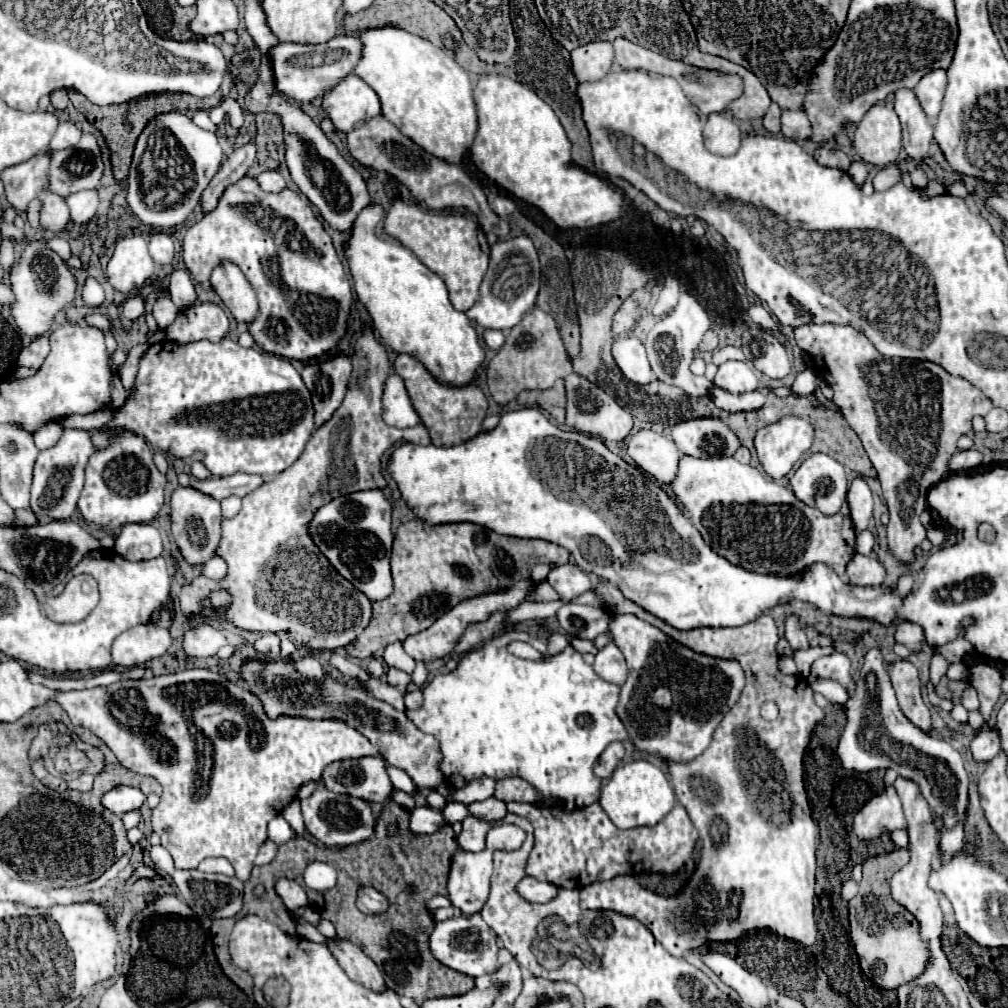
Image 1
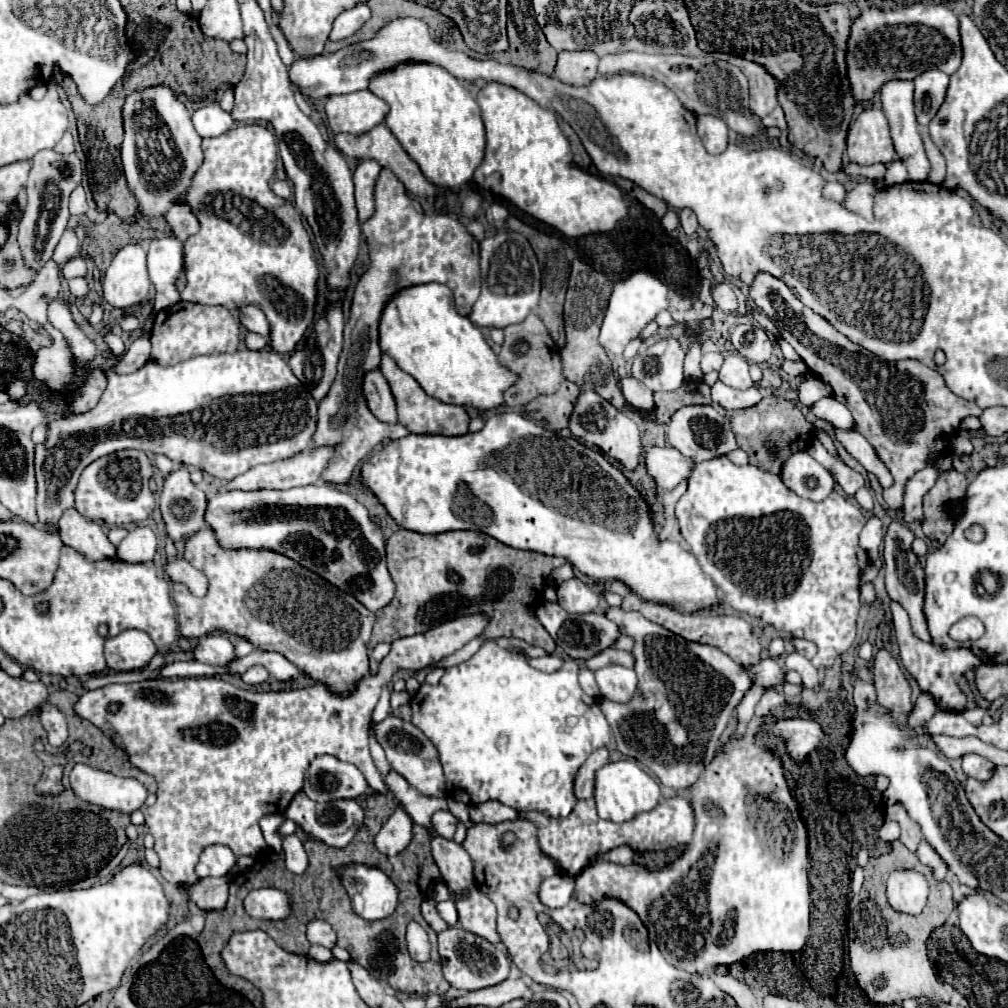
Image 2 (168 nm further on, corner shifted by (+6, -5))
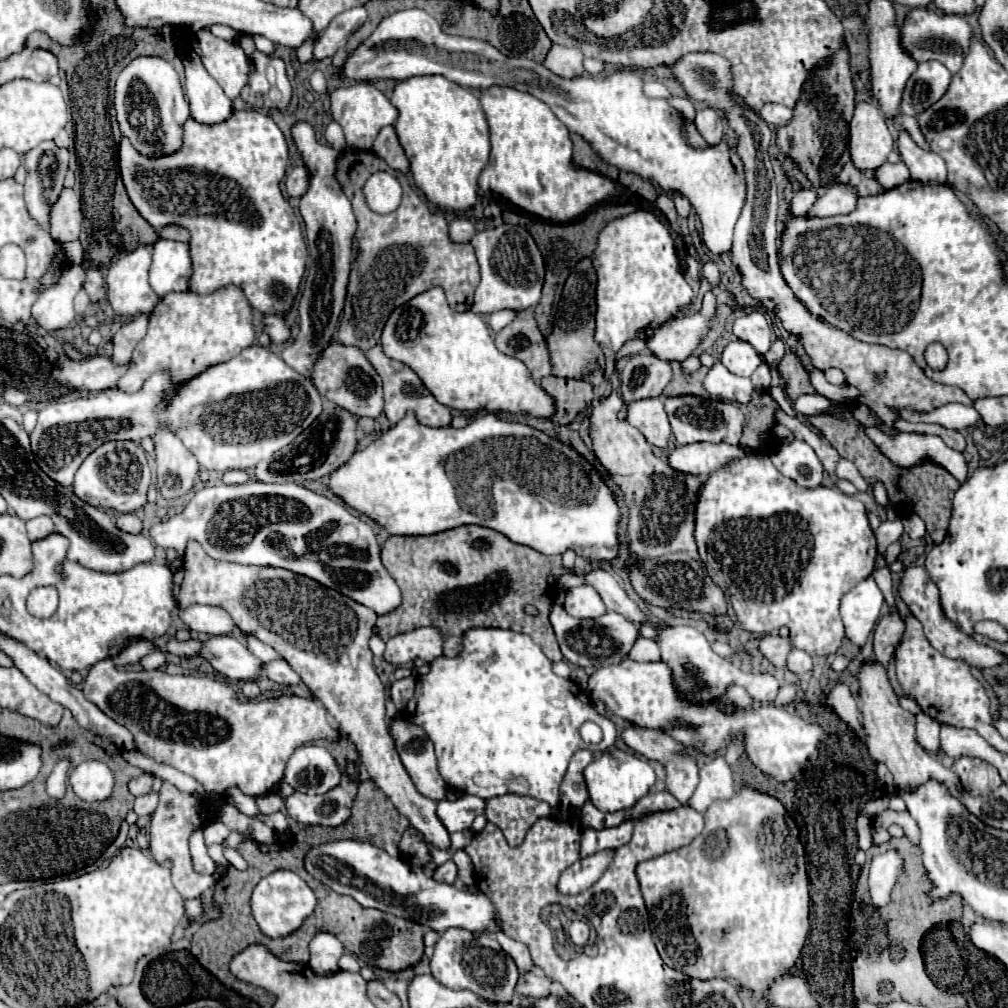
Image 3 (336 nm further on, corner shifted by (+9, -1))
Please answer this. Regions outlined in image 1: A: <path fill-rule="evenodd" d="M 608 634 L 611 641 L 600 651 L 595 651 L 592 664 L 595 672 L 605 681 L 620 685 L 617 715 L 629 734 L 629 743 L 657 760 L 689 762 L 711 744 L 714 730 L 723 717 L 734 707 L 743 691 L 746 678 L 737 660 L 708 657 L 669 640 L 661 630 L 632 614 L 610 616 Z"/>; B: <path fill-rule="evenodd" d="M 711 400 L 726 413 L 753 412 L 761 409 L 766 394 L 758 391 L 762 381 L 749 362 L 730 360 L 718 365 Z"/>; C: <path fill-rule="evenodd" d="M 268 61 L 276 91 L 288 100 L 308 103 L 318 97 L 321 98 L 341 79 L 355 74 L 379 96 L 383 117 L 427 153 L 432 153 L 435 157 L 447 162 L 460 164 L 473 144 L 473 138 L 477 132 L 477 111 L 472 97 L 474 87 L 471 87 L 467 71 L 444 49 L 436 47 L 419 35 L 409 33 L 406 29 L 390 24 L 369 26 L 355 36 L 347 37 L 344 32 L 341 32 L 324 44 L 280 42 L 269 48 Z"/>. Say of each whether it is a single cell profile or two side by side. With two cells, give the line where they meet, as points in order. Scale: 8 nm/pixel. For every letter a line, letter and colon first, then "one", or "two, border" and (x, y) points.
A: two, border (610, 641), (623, 656), (627, 669), (622, 685)
B: two, border (714, 386), (733, 394), (757, 390)
C: two, border (357, 35), (361, 47), (353, 67), (354, 73)

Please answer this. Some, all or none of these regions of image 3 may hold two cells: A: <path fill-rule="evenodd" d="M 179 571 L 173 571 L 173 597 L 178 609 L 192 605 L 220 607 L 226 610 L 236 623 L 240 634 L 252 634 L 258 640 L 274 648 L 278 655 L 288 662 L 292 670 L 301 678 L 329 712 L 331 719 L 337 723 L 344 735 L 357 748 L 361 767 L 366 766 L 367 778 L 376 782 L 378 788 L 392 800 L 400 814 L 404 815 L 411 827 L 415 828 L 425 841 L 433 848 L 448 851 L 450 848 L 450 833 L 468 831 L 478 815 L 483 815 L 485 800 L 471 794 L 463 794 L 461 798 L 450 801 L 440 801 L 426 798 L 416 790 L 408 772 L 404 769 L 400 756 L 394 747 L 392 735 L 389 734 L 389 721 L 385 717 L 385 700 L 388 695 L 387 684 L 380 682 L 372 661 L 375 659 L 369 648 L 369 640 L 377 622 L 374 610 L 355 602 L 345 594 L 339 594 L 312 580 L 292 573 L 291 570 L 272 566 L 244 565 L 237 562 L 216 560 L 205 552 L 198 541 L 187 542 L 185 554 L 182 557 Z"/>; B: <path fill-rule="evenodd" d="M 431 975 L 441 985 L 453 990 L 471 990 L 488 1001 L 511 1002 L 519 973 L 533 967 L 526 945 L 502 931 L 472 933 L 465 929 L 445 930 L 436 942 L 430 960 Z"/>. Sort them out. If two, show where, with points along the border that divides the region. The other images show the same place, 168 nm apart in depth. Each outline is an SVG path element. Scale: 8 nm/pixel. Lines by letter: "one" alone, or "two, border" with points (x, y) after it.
A: two, border (437, 801), (435, 813), (449, 833)
B: two, border (493, 932), (492, 936), (511, 957), (519, 972)

